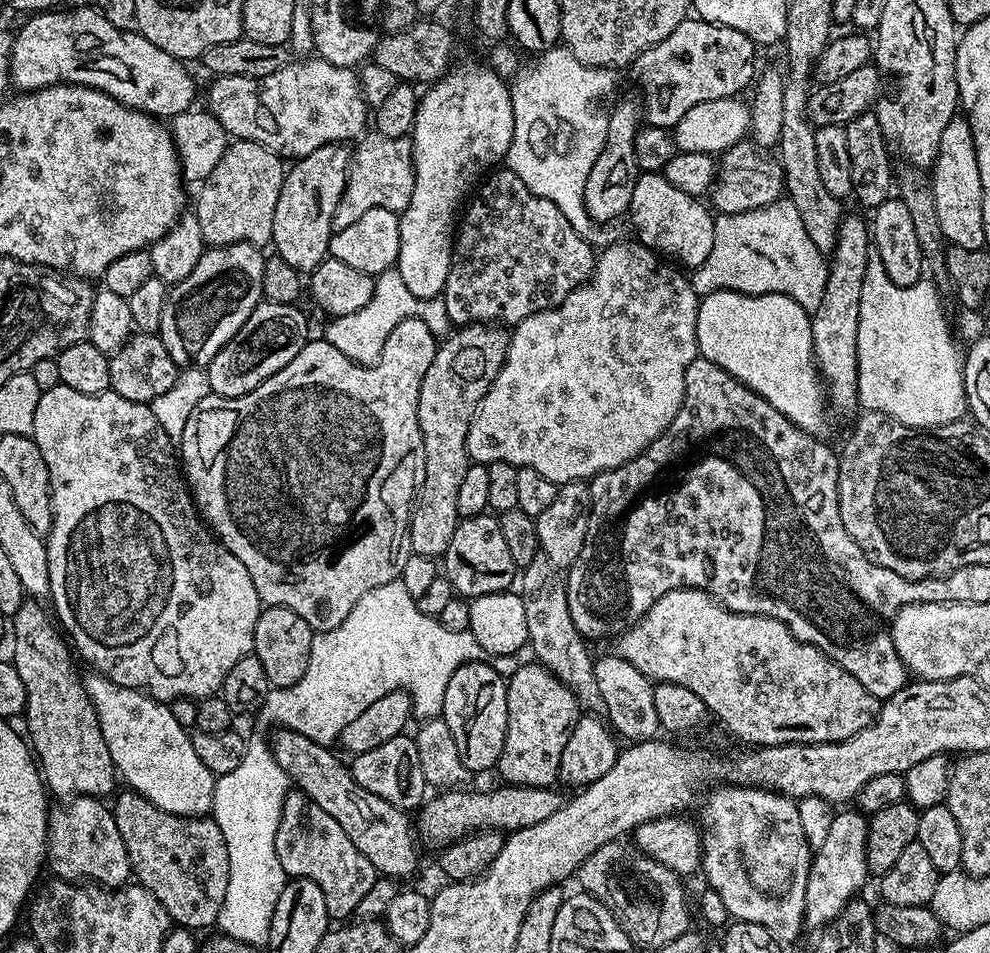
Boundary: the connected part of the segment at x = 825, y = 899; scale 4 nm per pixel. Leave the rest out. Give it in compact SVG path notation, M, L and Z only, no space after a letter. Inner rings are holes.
M859 810L853 812L837 811L832 817L826 840L814 849L812 865L808 871L808 891L816 894L821 888L824 896L816 900L820 908L843 909L853 899L852 896L870 876L866 858L866 838L868 837L868 816Z

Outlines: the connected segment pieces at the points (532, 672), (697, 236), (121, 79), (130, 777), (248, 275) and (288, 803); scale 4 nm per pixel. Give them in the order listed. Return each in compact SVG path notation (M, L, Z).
M540 662L524 664L507 681L508 729L498 772L509 785L546 788L560 776L560 759L566 738L578 719L576 693L550 667Z
M644 172L637 175L627 215L632 216L632 224L636 227L636 236L642 240L653 253L661 252L664 256L677 256L680 260L688 260L692 268L700 264L700 259L707 257L712 251L710 232L704 224L704 212L693 197L672 185L660 172Z
M91 6L85 8L68 8L65 12L61 10L45 10L29 15L28 20L20 29L15 30L11 37L11 52L9 54L9 78L11 80L11 87L24 88L20 90L37 90L41 88L50 88L58 83L79 85L82 88L94 88L99 92L105 92L107 96L113 96L114 99L119 100L120 103L126 105L128 108L139 108L142 112L147 112L157 118L163 117L164 107L168 104L168 99L179 90L180 84L184 84L188 80L188 72L179 63L181 62L177 57L166 54L158 46L154 46L147 38L137 34L132 30L121 30L115 28L111 22L104 17L100 12L96 11Z
M117 691L116 696L116 708L100 708L96 712L96 716L100 719L98 723L98 736L103 740L106 750L110 754L112 759L112 767L116 769L119 779L124 780L131 791L136 792L137 795L143 796L148 801L151 807L155 808L157 812L167 813L170 816L179 816L181 818L192 818L188 816L205 816L207 817L212 810L212 799L216 794L216 777L212 775L212 771L209 770L205 764L202 763L202 758L198 758L198 754L194 754L194 746L192 745L192 738L189 729L184 729L180 725L180 720L171 712L168 708L159 708L150 697L144 696L148 694L129 694L127 691Z
M243 242L205 247L198 266L167 289L158 335L176 365L207 366L250 318L262 300L266 256L260 252L257 245Z
M299 790L289 791L284 798L284 809L278 822L278 834L276 835L276 857L282 862L282 870L285 877L299 878L314 882L322 890L322 898L326 902L326 910L329 917L348 916L359 909L360 903L369 899L372 883L378 880L378 873L368 859L356 849L346 838L346 834L322 806L313 804L312 799L305 796Z

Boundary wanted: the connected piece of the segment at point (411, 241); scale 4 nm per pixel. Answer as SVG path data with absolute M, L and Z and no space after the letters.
M501 79L494 88L488 86L488 106L476 106L476 112L466 112L458 118L458 122L446 122L446 112L442 106L430 106L430 98L420 96L420 105L416 111L416 121L412 123L410 139L412 142L412 166L415 168L413 192L409 196L409 204L400 217L400 259L398 271L402 282L414 294L416 300L435 301L444 290L452 265L452 246L454 230L449 224L456 213L454 210L464 194L472 175L487 164L496 164L507 157L510 142L514 134L514 114L512 113L512 93L509 85Z

